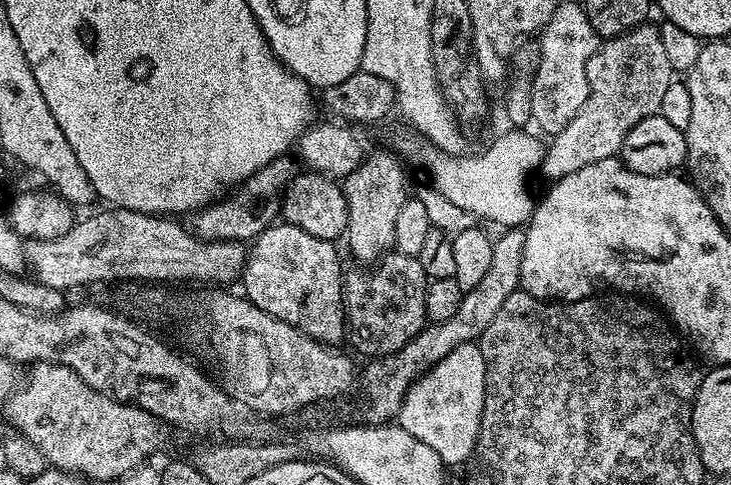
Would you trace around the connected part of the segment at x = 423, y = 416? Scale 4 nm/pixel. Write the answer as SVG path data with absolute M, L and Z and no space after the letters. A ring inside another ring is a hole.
M479 343L458 346L452 353L438 361L428 372L417 377L416 381L409 386L405 400L401 404L398 415L398 423L406 434L414 434L418 442L426 442L430 450L434 450L445 465L463 465L471 456L474 446L478 442L478 430L482 422L482 410L486 398L486 366L487 362L482 358L482 350Z

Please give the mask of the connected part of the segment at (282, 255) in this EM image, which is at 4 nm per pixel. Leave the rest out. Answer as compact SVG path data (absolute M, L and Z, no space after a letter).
M277 222L269 226L265 232L258 234L256 239L251 241L248 248L248 258L244 262L244 271L242 273L242 289L243 295L254 306L258 306L258 310L266 310L266 314L270 314L274 318L278 318L282 322L286 322L290 326L294 326L302 334L306 334L310 338L314 338L319 344L327 344L329 346L339 345L339 340L342 341L346 336L346 321L344 318L344 278L345 273L340 272L340 256L336 253L337 245L331 240L323 240L322 238L314 238L314 234L306 234L306 230L302 230L293 224Z

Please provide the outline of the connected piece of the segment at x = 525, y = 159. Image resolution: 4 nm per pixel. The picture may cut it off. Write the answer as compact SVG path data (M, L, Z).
M404 128L398 129L392 136L391 147L395 155L409 165L412 163L416 168L425 168L432 179L429 180L431 188L442 194L446 202L454 202L454 206L466 210L466 214L470 214L477 221L493 220L500 224L501 229L518 228L527 225L532 219L532 211L536 209L537 201L534 196L532 200L528 183L531 182L532 175L540 172L546 147L545 141L539 140L539 135L536 137L524 132L528 130L512 130L516 132L502 133L489 148L477 156L452 156L449 152L435 148L419 132Z

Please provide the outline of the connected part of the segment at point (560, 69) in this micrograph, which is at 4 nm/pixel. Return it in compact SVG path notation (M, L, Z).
M561 2L544 31L539 33L538 47L540 60L534 65L532 89L528 92L531 123L537 124L541 133L548 132L547 135L553 137L570 126L570 118L574 118L574 114L582 110L582 102L586 102L586 66L588 59L596 53L598 37L594 26L590 26L583 3Z

